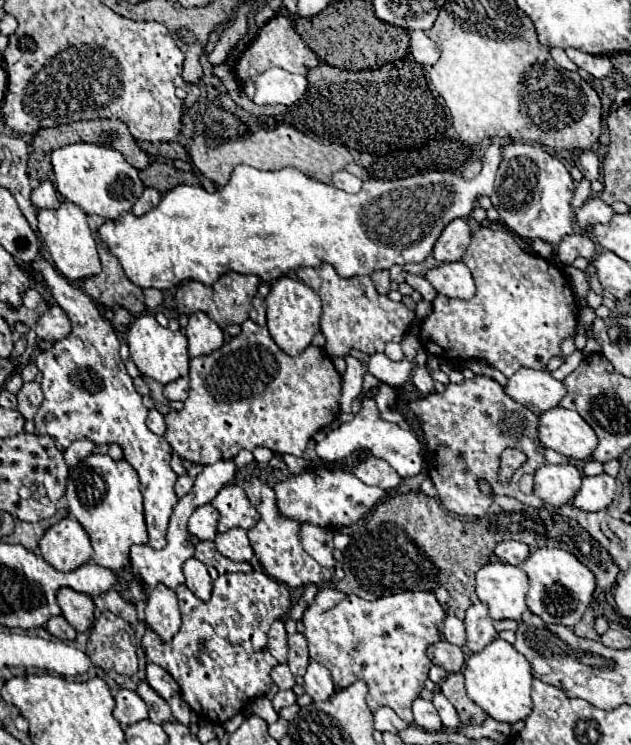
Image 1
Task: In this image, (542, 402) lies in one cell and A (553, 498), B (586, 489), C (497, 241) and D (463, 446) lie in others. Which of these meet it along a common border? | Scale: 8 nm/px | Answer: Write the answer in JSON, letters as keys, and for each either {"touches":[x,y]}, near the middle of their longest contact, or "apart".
{"A":"apart","B":"apart","C":{"touches":[526,366]},"D":{"touches":[518,402]}}

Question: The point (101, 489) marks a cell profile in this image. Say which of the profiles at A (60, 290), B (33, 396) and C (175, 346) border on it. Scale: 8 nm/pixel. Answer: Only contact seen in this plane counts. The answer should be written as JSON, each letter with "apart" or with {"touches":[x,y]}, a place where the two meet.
{"A":{"touches":[141,495]},"B":"apart","C":"apart"}

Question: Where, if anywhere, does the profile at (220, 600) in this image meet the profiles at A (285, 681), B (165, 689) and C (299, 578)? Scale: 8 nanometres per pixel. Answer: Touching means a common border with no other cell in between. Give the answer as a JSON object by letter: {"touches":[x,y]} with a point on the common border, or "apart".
{"A":{"touches":[270,675]},"B":{"touches":[169,673]},"C":{"touches":[277,580]}}

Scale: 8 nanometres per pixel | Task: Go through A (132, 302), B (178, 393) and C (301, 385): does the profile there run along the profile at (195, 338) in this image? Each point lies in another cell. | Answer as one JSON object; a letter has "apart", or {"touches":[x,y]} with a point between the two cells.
{"A":"apart","B":"apart","C":{"touches":[208,354]}}

